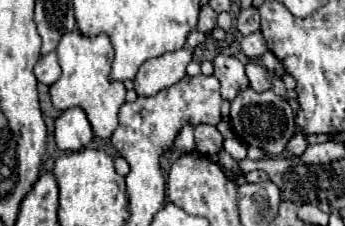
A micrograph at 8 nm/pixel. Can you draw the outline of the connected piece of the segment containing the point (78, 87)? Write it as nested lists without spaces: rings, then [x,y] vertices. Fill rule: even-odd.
[[[77,28],[75,32],[67,32],[57,46],[57,56],[63,68],[63,76],[49,90],[53,106],[57,110],[81,106],[93,126],[93,132],[101,138],[109,138],[113,130],[117,128],[117,112],[119,112],[119,106],[125,102],[123,82],[113,82],[109,78],[113,52],[115,50],[107,34],[85,36]]]

